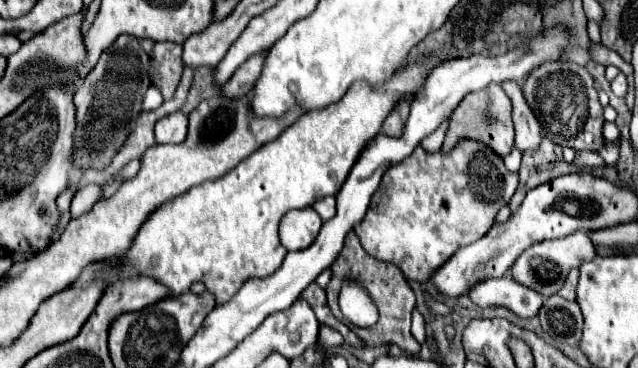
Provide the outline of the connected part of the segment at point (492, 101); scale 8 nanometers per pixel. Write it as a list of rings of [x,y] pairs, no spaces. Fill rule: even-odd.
[[[496,83],[488,85],[486,89],[468,93],[452,113],[450,129],[444,139],[444,149],[450,149],[462,137],[470,137],[470,139],[484,141],[486,145],[492,145],[492,149],[496,149],[496,153],[500,153],[504,157],[514,145],[514,127],[512,127],[510,111],[512,111],[510,99],[502,91],[502,87]]]

